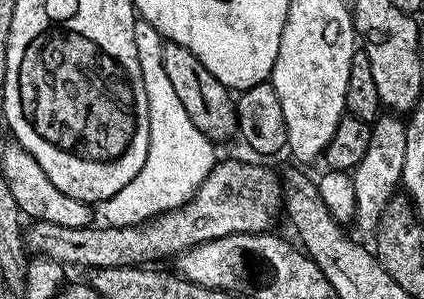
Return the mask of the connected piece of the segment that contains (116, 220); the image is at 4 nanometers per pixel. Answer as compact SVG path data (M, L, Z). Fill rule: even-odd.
M136 18L133 25L133 41L137 41L137 61L141 61L141 77L145 81L145 93L149 101L149 153L145 157L145 165L141 165L141 173L137 173L137 177L133 177L133 181L129 181L129 185L125 185L121 193L113 193L113 197L109 197L101 204L101 211L107 218L104 220L112 227L143 225L188 203L217 162L216 144L209 137L205 137L205 133L201 133L197 125L193 125L189 113L185 113L185 105L181 105L181 100L177 98L177 92L169 81L169 73L165 73L163 36L157 33L157 29L153 29L153 25L149 25L149 21Z

